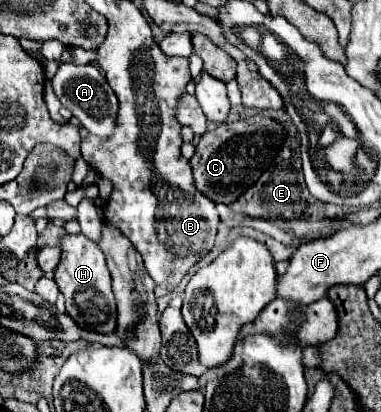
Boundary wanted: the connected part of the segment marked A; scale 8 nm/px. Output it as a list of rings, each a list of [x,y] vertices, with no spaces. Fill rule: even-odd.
[[[69,62],[61,64],[55,76],[51,78],[51,86],[57,98],[61,100],[61,104],[73,112],[73,116],[79,120],[79,124],[87,132],[101,136],[101,138],[109,138],[113,134],[115,124],[117,124],[119,102],[117,102],[115,92],[109,88],[105,76],[95,64],[87,64],[87,66],[75,66]]]

